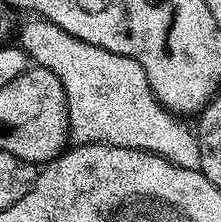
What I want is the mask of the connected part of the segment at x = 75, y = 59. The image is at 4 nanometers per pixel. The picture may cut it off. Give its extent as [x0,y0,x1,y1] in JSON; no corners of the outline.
[21,19,201,170]

